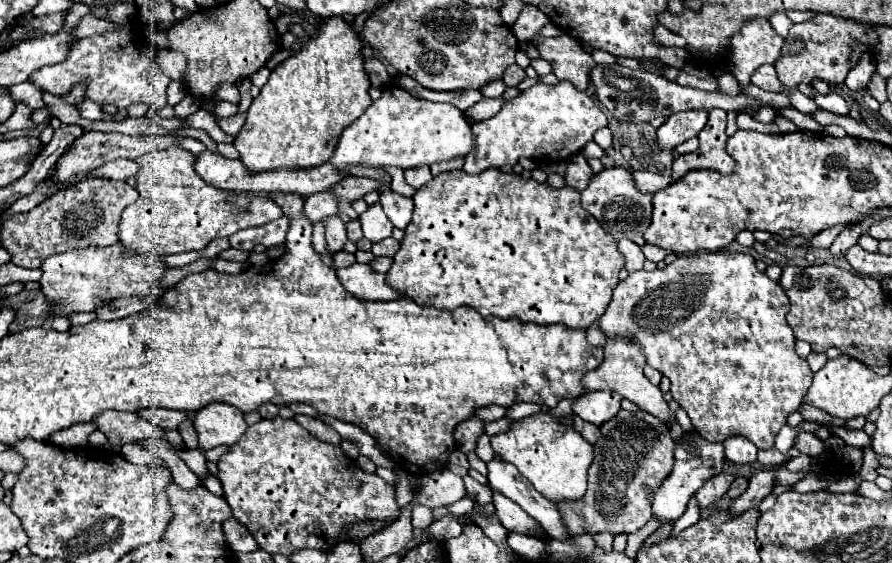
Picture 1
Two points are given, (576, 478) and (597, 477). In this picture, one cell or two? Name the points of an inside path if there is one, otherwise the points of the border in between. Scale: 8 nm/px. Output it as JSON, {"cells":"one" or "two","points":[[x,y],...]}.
{"cells":"two","points":[[556,503],[561,502],[562,500],[581,500],[582,496],[584,496],[584,494],[586,493],[588,470],[592,465],[594,457],[593,445]]}

